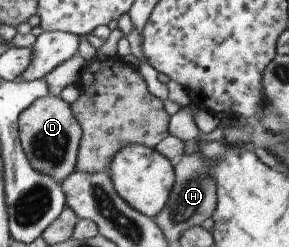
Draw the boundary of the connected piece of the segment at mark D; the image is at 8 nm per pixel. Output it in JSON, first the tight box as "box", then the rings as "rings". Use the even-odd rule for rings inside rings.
{"box":[16,94,81,183],"rings":[[[46,94],[32,101],[16,121],[18,126],[18,139],[22,153],[28,161],[28,165],[46,177],[60,183],[75,169],[75,159],[79,146],[81,129],[78,122],[72,117],[69,105],[59,96]]]}

